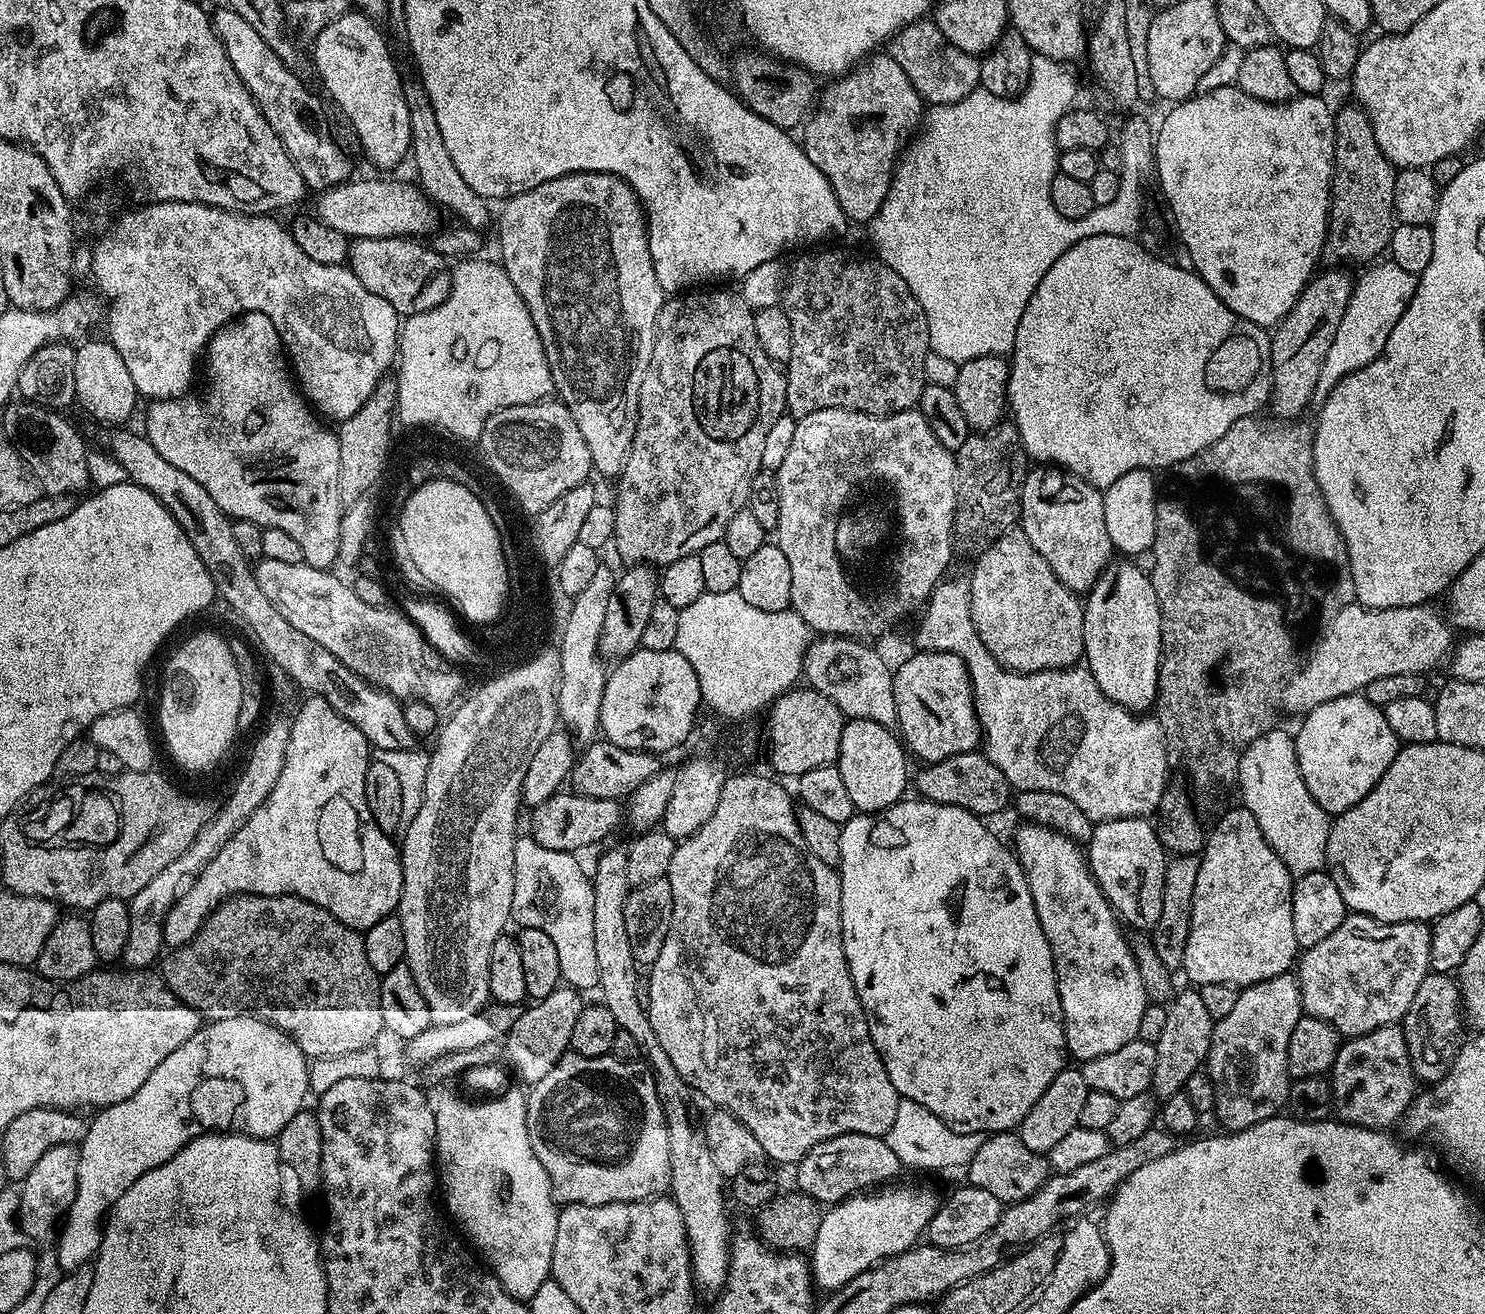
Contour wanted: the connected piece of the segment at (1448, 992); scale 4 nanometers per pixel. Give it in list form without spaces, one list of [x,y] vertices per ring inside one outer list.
[[[1429,971],[1410,1002],[1402,1021],[1406,1050],[1416,1073],[1417,1081],[1435,1082],[1441,1080],[1450,1069],[1454,1058],[1460,1053],[1460,1045],[1466,1039],[1466,1024],[1462,1019],[1460,990],[1457,981],[1447,972]]]

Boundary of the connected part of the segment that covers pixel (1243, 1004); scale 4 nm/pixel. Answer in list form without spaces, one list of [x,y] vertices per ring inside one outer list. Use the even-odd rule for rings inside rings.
[[[1285,974],[1278,978],[1263,980],[1247,985],[1241,991],[1237,1004],[1226,1014],[1226,1018],[1212,1025],[1212,1041],[1206,1061],[1206,1071],[1214,1082],[1216,1099],[1215,1119],[1220,1119],[1221,1129],[1228,1132],[1241,1132],[1258,1122],[1266,1122],[1277,1115],[1287,1105],[1288,1086],[1288,1047],[1290,1034],[1300,1021],[1300,982],[1295,975]]]

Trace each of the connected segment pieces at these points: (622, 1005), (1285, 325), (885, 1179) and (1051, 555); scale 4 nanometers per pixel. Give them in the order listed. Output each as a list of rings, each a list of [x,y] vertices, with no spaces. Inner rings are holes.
[[[627,847],[612,848],[600,856],[596,864],[596,873],[591,873],[590,879],[594,890],[594,958],[598,958],[598,974],[600,983],[598,992],[601,992],[602,1002],[614,1014],[617,1028],[627,1030],[631,1036],[638,1038],[642,1049],[643,1059],[647,1067],[656,1078],[658,1098],[662,1102],[662,1110],[666,1118],[666,1132],[670,1138],[670,1166],[672,1178],[670,1181],[670,1196],[682,1210],[682,1220],[688,1235],[688,1253],[692,1259],[692,1279],[695,1287],[701,1293],[716,1294],[727,1285],[728,1261],[730,1259],[730,1235],[728,1236],[728,1212],[724,1209],[726,1200],[726,1180],[720,1175],[718,1166],[714,1166],[714,1154],[710,1154],[710,1146],[704,1137],[704,1129],[699,1123],[692,1121],[692,1108],[688,1103],[694,1099],[694,1093],[686,1081],[674,1070],[674,1062],[670,1062],[666,1050],[658,1042],[654,1034],[654,1026],[650,1026],[650,1018],[646,1011],[645,1001],[642,999],[642,972],[634,958],[634,950],[630,950],[630,937],[626,935],[626,898],[633,889],[630,882],[630,873],[626,863]]]
[[[1324,272],[1313,275],[1295,306],[1275,325],[1272,341],[1272,407],[1271,415],[1281,421],[1299,417],[1304,407],[1312,404],[1322,362],[1330,351],[1330,342],[1338,334],[1338,322],[1346,314],[1350,302],[1353,277],[1344,272]]]
[[[840,1134],[838,1138],[826,1138],[826,1142],[818,1142],[818,1146],[814,1146],[814,1150],[806,1153],[799,1164],[795,1165],[794,1172],[796,1172],[795,1187],[799,1191],[814,1198],[821,1206],[831,1206],[840,1204],[849,1196],[864,1194],[869,1190],[879,1189],[881,1186],[895,1181],[897,1179],[895,1176],[902,1172],[902,1165],[898,1154],[894,1154],[894,1150],[890,1150],[890,1146],[882,1136]]]
[[[1044,470],[1048,472],[1029,471],[1020,485],[1020,519],[1019,531],[1030,538],[1034,550],[1046,558],[1050,570],[1071,592],[1087,594],[1098,582],[1105,568],[1114,556],[1110,542],[1110,533],[1106,530],[1106,510],[1104,509],[1104,493],[1089,480],[1074,476],[1067,470]]]

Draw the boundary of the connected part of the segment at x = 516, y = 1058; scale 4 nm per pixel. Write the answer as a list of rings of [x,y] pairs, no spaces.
[[[571,986],[555,988],[546,999],[529,1003],[518,1018],[518,1022],[514,1022],[514,1030],[510,1030],[506,1041],[506,1060],[507,1063],[512,1063],[513,1070],[525,1080],[525,1085],[531,1086],[542,1082],[542,1078],[546,1078],[546,1074],[550,1074],[550,1070],[554,1070],[554,1066],[569,1051],[574,1024],[578,1022],[578,1016],[586,1007],[586,1000],[580,996],[583,995]]]

